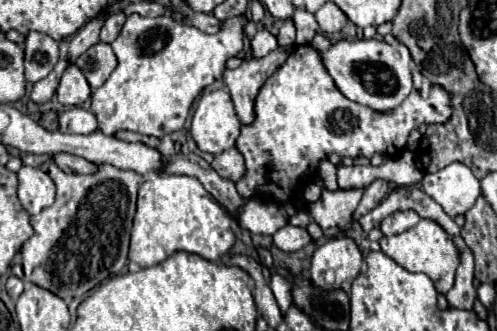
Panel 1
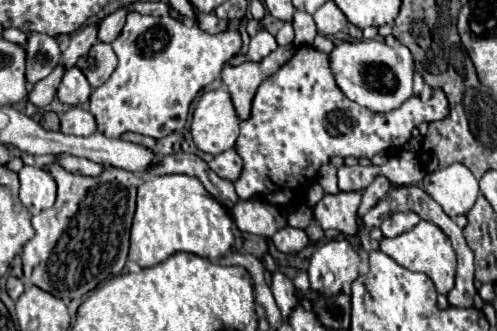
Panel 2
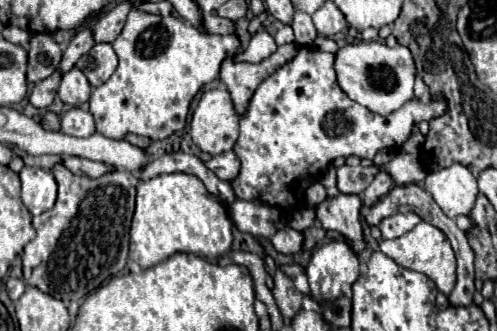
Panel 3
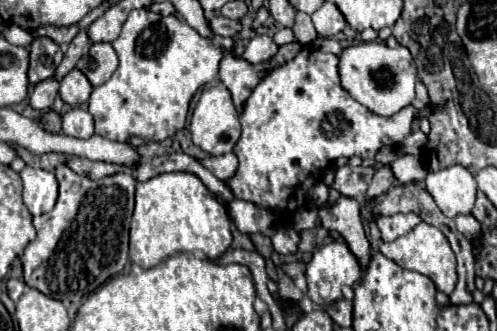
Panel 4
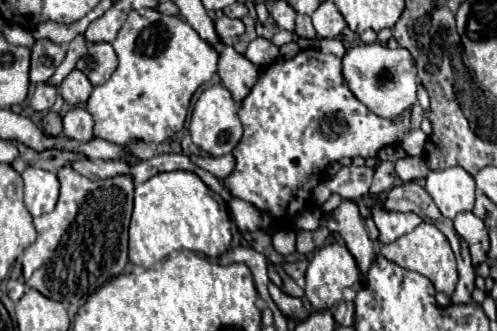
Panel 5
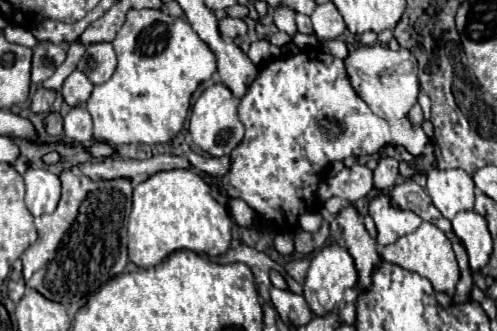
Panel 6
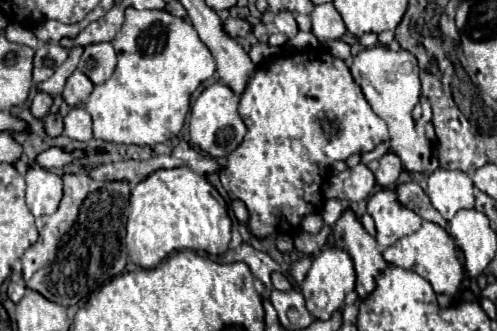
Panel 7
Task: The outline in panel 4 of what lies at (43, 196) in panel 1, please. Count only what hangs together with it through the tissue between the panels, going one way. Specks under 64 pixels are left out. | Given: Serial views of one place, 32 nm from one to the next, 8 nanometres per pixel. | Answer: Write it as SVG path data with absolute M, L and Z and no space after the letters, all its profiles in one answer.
M26 166L20 172L20 178L22 178L22 186L24 186L22 198L24 198L24 204L30 210L30 214L38 216L38 214L50 212L58 198L56 176L48 170Z

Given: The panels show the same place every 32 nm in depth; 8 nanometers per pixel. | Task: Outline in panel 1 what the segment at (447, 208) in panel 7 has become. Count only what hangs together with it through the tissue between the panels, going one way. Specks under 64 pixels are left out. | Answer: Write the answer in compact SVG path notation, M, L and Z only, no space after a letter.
M452 162L434 174L424 174L422 190L454 218L474 206L480 196L480 180L466 164Z

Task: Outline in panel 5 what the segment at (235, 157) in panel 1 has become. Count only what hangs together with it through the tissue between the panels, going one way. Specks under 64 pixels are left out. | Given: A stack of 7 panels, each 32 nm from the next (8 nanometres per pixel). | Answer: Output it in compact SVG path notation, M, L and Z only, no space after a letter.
M226 154L226 156L220 156L220 158L214 158L214 156L204 156L204 158L192 156L192 160L196 160L196 164L200 164L200 168L212 172L220 180L230 176L234 166L236 166L236 160L234 160L232 154Z

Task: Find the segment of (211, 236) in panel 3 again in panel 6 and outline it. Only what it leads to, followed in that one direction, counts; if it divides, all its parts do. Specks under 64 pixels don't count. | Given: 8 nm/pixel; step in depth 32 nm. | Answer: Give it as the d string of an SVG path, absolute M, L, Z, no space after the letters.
M192 170L158 172L134 188L128 222L128 256L140 268L160 264L176 250L192 250L206 256L220 256L230 246L232 220L228 210L214 198L212 188Z

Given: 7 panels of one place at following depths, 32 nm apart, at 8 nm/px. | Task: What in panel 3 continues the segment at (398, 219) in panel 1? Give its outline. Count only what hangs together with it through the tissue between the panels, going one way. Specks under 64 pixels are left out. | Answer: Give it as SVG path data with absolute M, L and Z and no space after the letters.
M392 214L380 222L382 238L396 238L410 232L420 222L418 214Z

